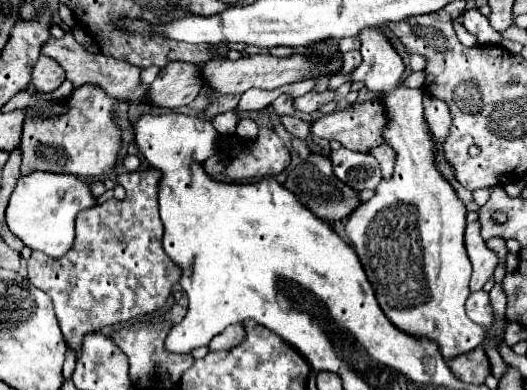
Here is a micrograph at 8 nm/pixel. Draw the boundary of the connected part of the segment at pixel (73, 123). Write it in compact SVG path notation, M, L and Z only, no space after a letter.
M95 86L75 88L67 100L71 102L71 108L63 116L37 116L25 120L21 136L23 176L43 170L55 174L73 174L77 178L105 178L115 170L117 154L121 150L121 128L113 118L117 100Z

